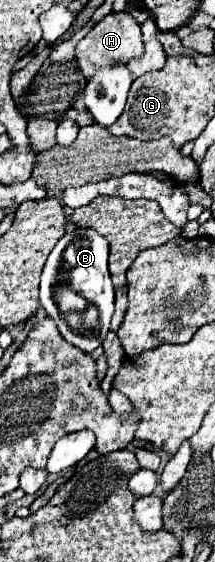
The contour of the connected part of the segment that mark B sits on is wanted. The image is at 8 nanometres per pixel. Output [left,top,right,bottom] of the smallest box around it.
[39,228,115,352]

